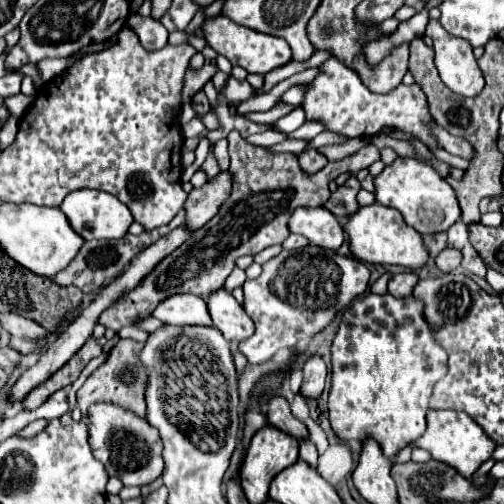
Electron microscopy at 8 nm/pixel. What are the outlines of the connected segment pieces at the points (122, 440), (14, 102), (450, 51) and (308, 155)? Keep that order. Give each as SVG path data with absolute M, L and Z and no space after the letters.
M92 405L90 413L90 447L92 455L106 465L108 475L118 477L124 485L150 485L162 475L164 461L162 461L162 441L158 431L142 417L120 409L116 405Z
M18 93L18 95L10 95L10 97L6 97L4 103L6 103L6 107L8 107L8 111L10 111L12 115L22 117L24 111L28 109L28 105L32 103L32 97L26 97L26 95Z
M430 19L426 35L434 43L436 67L444 85L450 87L456 95L476 97L480 89L484 89L484 75L468 41L452 37L436 19Z
M314 147L298 153L298 161L300 161L300 167L306 173L316 173L316 171L320 171L328 163L328 159L318 149L314 149Z

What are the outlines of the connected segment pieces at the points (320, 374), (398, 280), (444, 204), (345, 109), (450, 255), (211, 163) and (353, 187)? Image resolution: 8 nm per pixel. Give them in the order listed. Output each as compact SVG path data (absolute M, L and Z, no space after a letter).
M316 355L304 363L304 381L300 387L300 395L306 399L320 399L324 391L324 379L326 379L326 365Z
M402 271L402 273L396 273L390 277L388 281L388 291L394 295L394 297L406 297L408 293L412 293L414 285L418 283L418 275L412 273L412 271Z
M398 157L392 165L386 165L384 171L374 177L374 195L378 203L398 209L404 221L420 235L446 231L460 219L460 207L454 189L428 163L414 157Z
M328 59L320 65L320 75L310 83L302 107L306 109L308 119L320 119L330 131L342 133L346 137L372 137L382 129L398 129L408 135L414 135L430 149L438 149L436 137L432 137L432 121L428 99L420 85L398 85L388 93L372 93L360 79L360 73L346 67L338 59Z
M446 247L434 261L436 261L436 267L438 267L442 273L454 271L454 269L460 265L460 251Z
M210 143L210 151L208 151L208 157L206 157L206 161L202 163L202 169L206 171L208 179L212 179L214 175L218 175L218 171L220 171L220 167L218 167L218 163L216 163L216 157L214 157L214 145L212 145L212 143Z
M352 175L342 187L338 187L330 199L326 201L326 209L330 213L334 213L338 219L344 219L348 217L350 213L354 213L358 209L358 203L356 203L356 193L360 189L360 181Z

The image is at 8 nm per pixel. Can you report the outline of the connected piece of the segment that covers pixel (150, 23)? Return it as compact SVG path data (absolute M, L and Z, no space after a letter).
M134 15L130 17L128 25L134 29L134 33L140 37L140 43L144 49L160 49L168 41L168 31L160 21L154 17L144 17L144 15Z

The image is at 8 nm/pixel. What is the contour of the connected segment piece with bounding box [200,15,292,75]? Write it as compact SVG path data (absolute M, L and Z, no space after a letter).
M214 15L204 19L204 23L200 25L200 31L206 39L206 43L216 49L220 55L224 55L232 65L240 65L244 67L248 73L262 73L266 75L268 71L284 65L290 61L292 51L288 47L288 43L280 37L272 37L272 35L264 35L258 31L252 31L248 27L242 27L238 23L234 23L232 19L224 17L224 15Z

